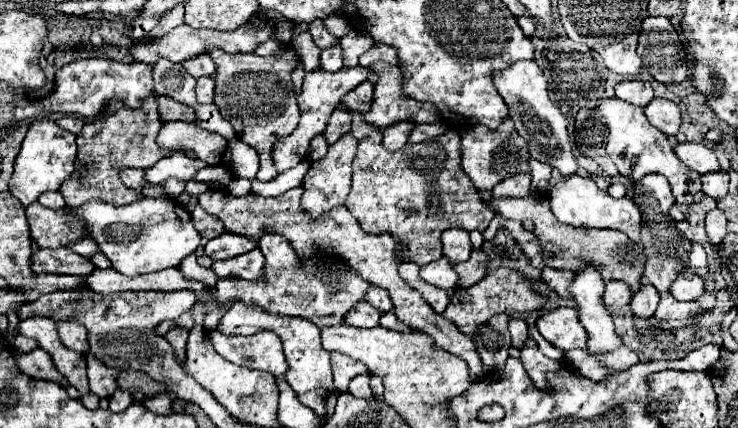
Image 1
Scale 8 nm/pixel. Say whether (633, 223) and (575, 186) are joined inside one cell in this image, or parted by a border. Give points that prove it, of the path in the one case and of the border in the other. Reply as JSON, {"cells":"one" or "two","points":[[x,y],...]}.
{"cells":"one","points":[[633,213]]}

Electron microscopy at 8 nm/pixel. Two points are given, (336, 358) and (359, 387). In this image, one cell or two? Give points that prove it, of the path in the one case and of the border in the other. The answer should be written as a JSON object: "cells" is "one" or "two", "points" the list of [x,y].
{"cells":"two","points":[[349,392],[350,381],[354,379],[356,375],[361,375],[363,372],[368,372]]}

